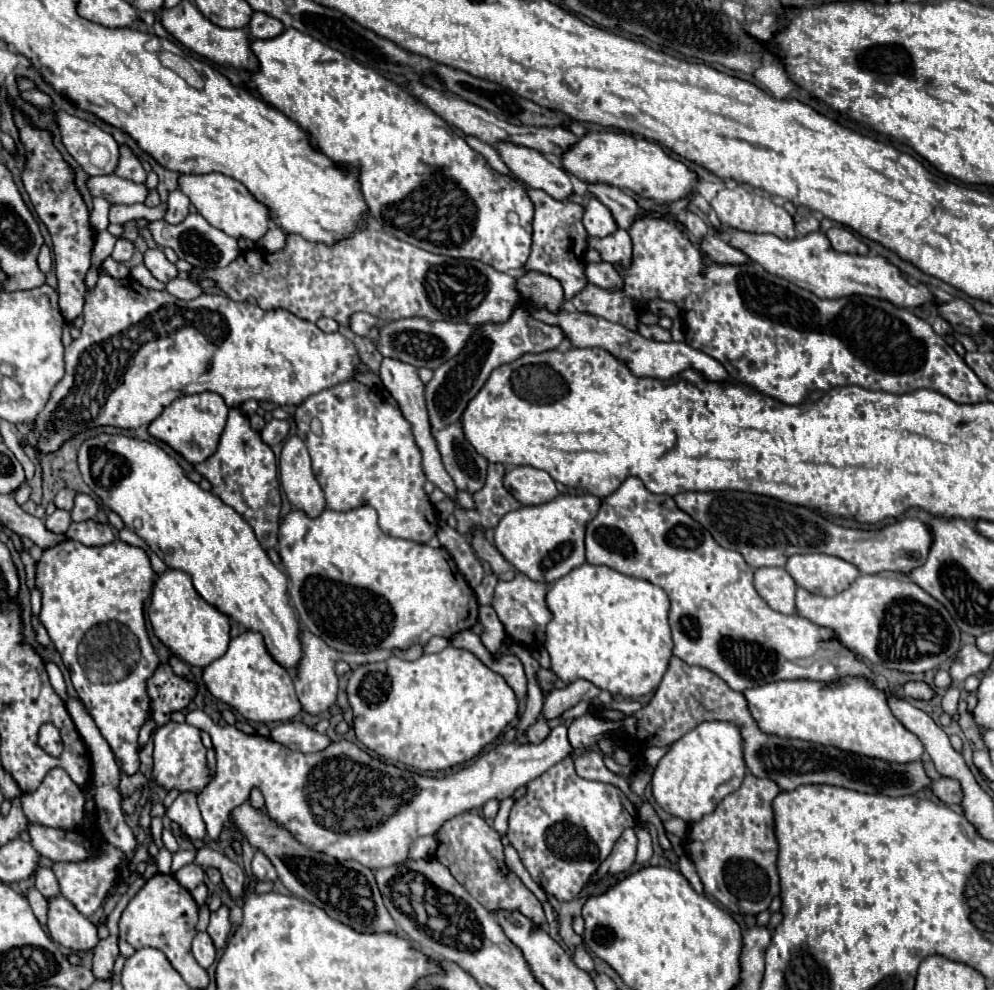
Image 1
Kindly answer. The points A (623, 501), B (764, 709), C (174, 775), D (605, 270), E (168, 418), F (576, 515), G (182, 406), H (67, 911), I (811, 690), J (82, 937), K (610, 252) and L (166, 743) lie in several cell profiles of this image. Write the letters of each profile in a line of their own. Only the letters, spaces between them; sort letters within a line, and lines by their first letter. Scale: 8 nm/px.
A
B I
C L
D
E G
F
H J
K

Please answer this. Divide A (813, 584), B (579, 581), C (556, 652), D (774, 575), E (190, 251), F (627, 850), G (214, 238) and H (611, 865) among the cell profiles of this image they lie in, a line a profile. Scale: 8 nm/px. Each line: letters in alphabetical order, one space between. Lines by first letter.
A
B C
D
E G
F H

